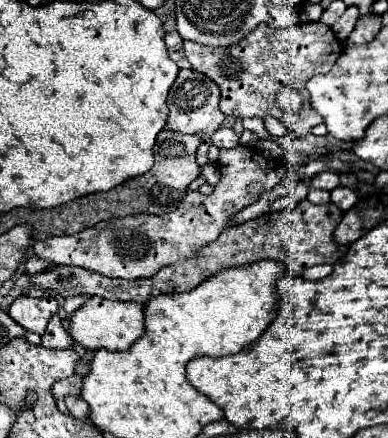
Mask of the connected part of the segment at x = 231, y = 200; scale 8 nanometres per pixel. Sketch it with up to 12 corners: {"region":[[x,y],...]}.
{"region":[[243,145],[211,195],[37,241],[39,259],[151,277],[195,259],[281,181]]}

